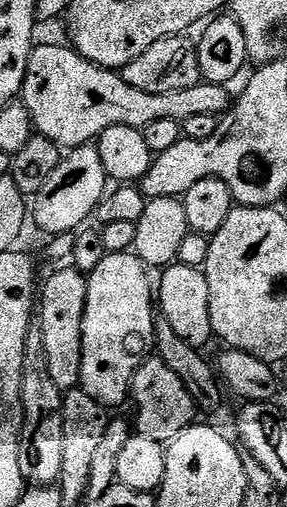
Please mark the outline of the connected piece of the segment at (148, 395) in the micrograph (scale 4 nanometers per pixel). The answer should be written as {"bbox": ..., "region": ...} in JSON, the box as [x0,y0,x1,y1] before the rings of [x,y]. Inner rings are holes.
{"bbox":[131,356,198,444],"region":[[[156,356],[145,359],[145,363],[135,372],[133,388],[131,391],[131,403],[137,413],[135,417],[136,433],[147,436],[147,440],[167,444],[179,432],[183,432],[188,426],[194,425],[195,416],[198,417],[197,406],[191,400],[191,392],[183,388],[183,380],[163,364],[163,360]]]}

